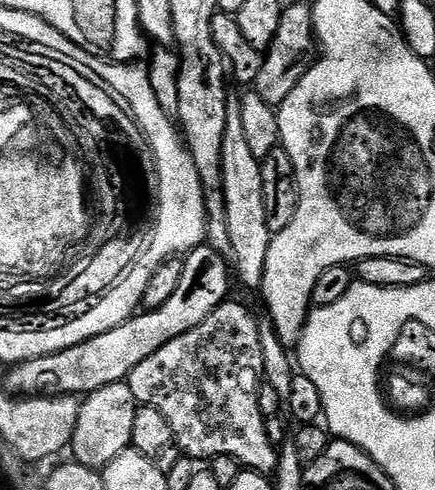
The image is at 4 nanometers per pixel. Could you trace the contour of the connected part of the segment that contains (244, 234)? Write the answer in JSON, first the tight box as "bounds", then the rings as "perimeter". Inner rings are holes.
{"bounds":[224,101,271,291],"perimeter":[[[227,101],[228,124],[224,128],[224,196],[226,197],[226,219],[228,220],[228,236],[232,236],[232,270],[248,289],[257,291],[264,276],[264,260],[268,260],[271,233],[268,220],[264,216],[264,184],[262,183],[262,164],[252,151],[248,149],[248,139],[244,136],[244,127],[240,120],[238,102]]]}

